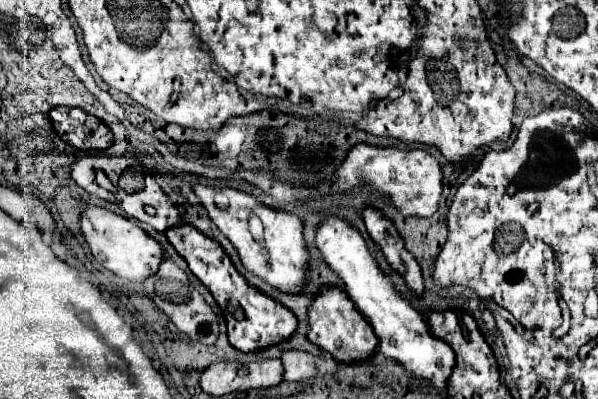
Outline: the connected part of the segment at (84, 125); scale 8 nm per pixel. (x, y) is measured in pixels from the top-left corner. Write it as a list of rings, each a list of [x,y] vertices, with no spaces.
[[[55,107],[49,111],[55,133],[69,145],[87,151],[87,149],[105,149],[113,141],[109,127],[77,107]]]

